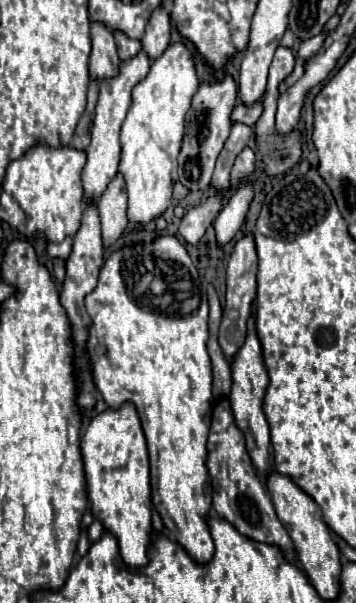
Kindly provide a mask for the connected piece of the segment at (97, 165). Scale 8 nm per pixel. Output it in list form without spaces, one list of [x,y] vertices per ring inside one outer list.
[[[144,51],[136,57],[120,63],[120,75],[114,79],[104,79],[100,83],[100,97],[98,97],[92,122],[92,143],[86,149],[86,165],[82,169],[82,187],[84,187],[84,205],[98,203],[98,197],[106,191],[106,185],[116,177],[118,163],[120,163],[120,127],[130,109],[130,93],[142,77],[146,77],[150,69],[150,59]]]

